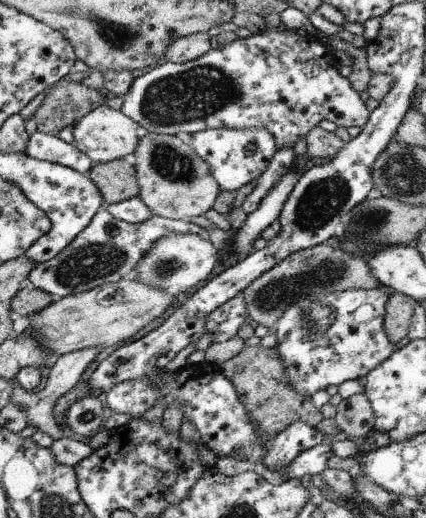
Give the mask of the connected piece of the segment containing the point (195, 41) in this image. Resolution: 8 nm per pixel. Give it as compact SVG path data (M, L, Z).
M194 33L174 40L168 44L163 58L166 63L186 63L210 50L210 36L206 33Z

